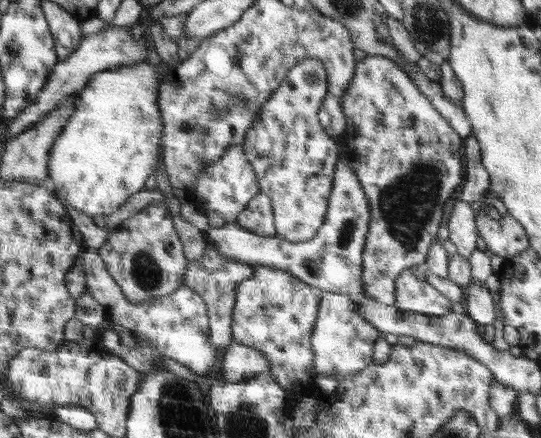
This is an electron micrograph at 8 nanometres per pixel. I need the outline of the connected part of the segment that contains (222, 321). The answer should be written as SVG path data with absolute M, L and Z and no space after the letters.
M207 246L201 259L193 262L188 261L188 268L185 268L183 287L201 292L201 296L205 296L205 300L209 300L208 320L213 320L213 338L210 339L215 352L224 348L227 350L234 343L232 338L232 312L237 286L243 280L249 280L253 274L255 274L255 268L251 264L223 257L223 255L217 253L217 249Z

